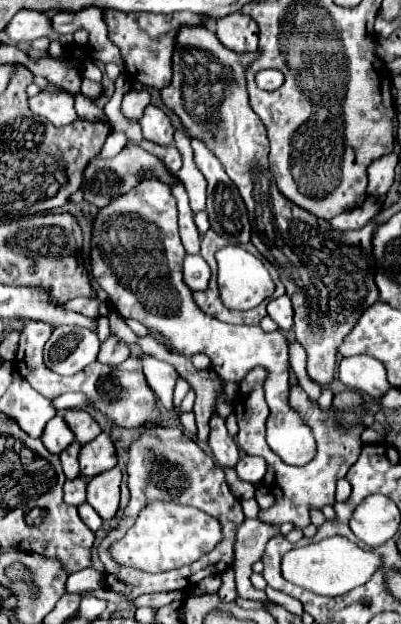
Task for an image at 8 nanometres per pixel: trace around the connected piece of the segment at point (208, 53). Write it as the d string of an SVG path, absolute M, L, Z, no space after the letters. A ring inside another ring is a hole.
M204 26L180 28L172 54L174 76L170 86L160 90L160 96L186 124L188 134L206 142L240 190L252 224L252 244L280 272L292 300L294 332L308 354L308 376L320 386L328 386L336 374L338 346L362 312L378 300L372 254L376 222L354 232L342 232L342 240L324 238L320 220L278 192L268 168L266 128L248 104L244 70L252 60L254 54L236 54L224 48L216 34Z

